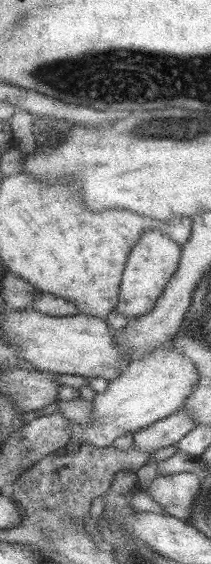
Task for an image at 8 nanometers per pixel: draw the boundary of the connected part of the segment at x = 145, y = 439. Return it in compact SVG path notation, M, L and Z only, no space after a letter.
M179 409L132 433L132 444L137 450L154 452L159 448L175 444L194 428L192 418L184 410Z

